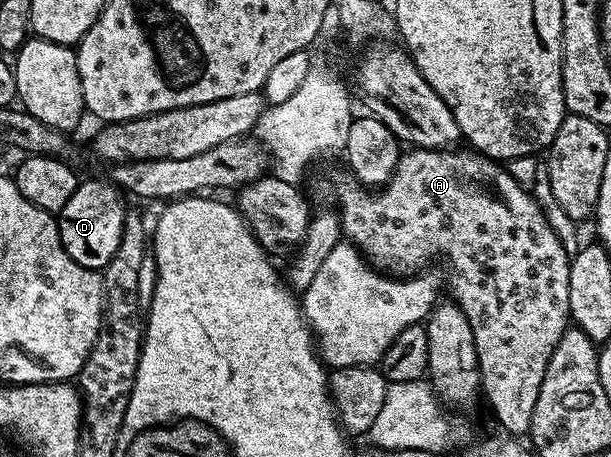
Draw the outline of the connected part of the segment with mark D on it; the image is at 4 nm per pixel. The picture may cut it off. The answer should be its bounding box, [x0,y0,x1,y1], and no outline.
[58,179,126,271]

